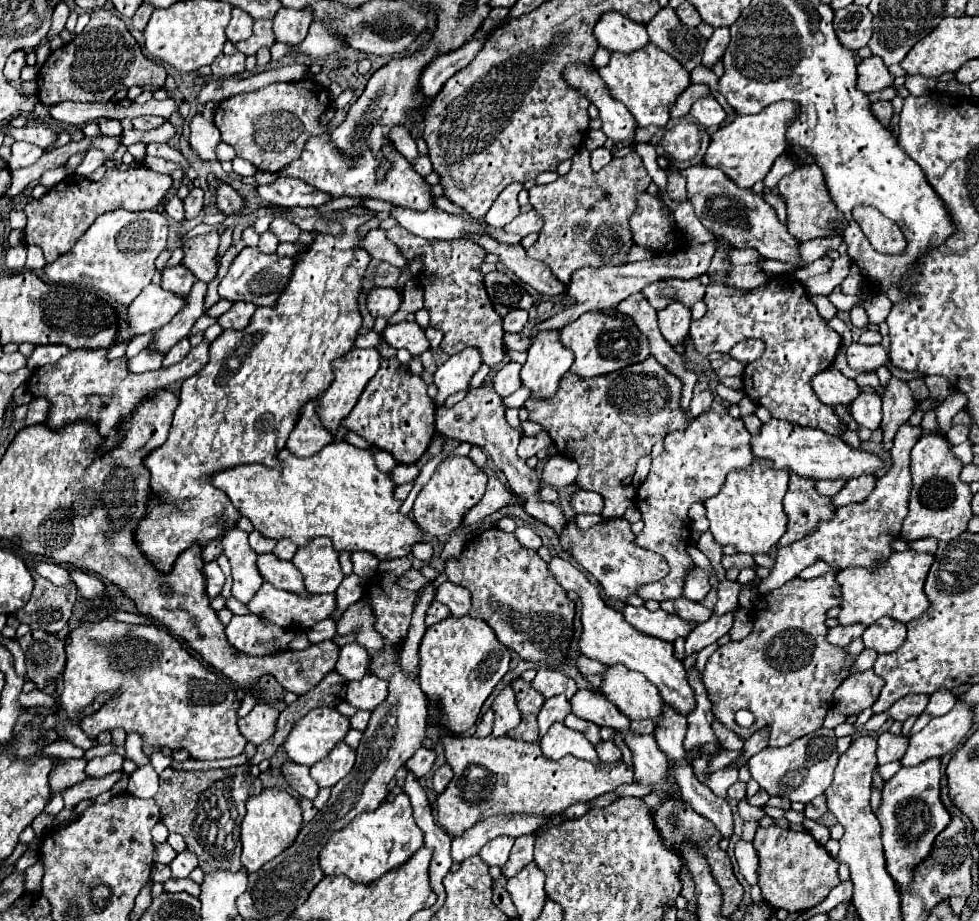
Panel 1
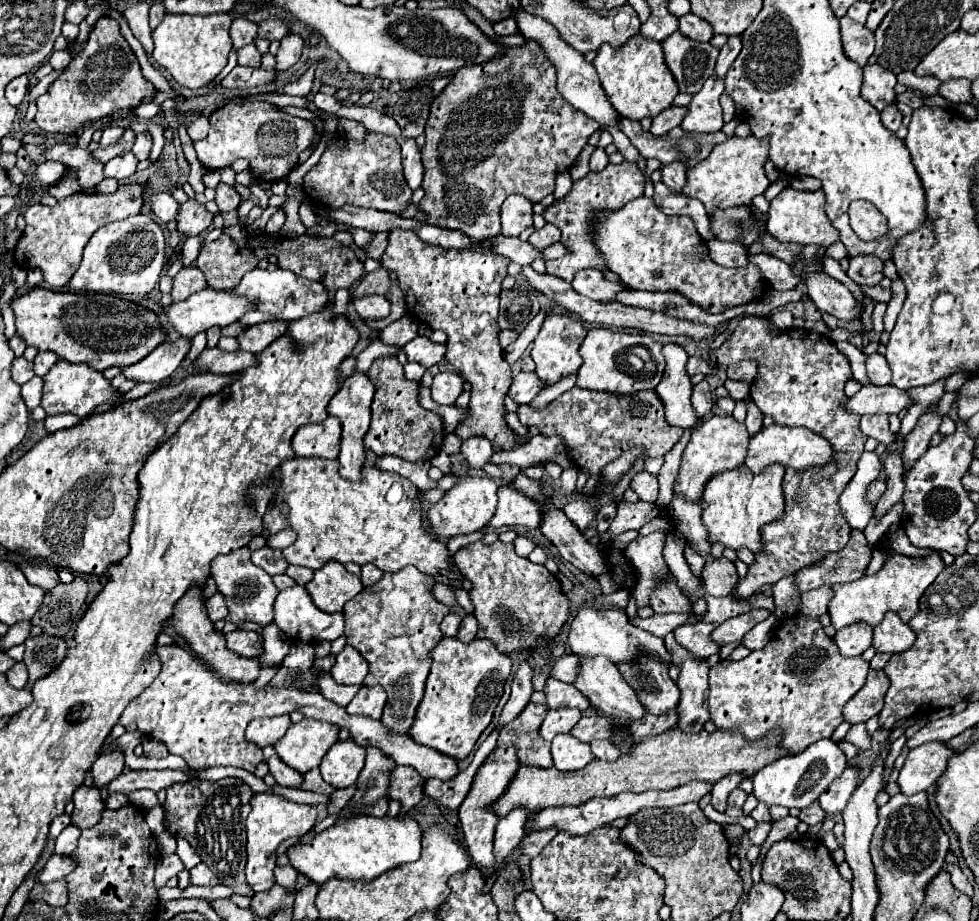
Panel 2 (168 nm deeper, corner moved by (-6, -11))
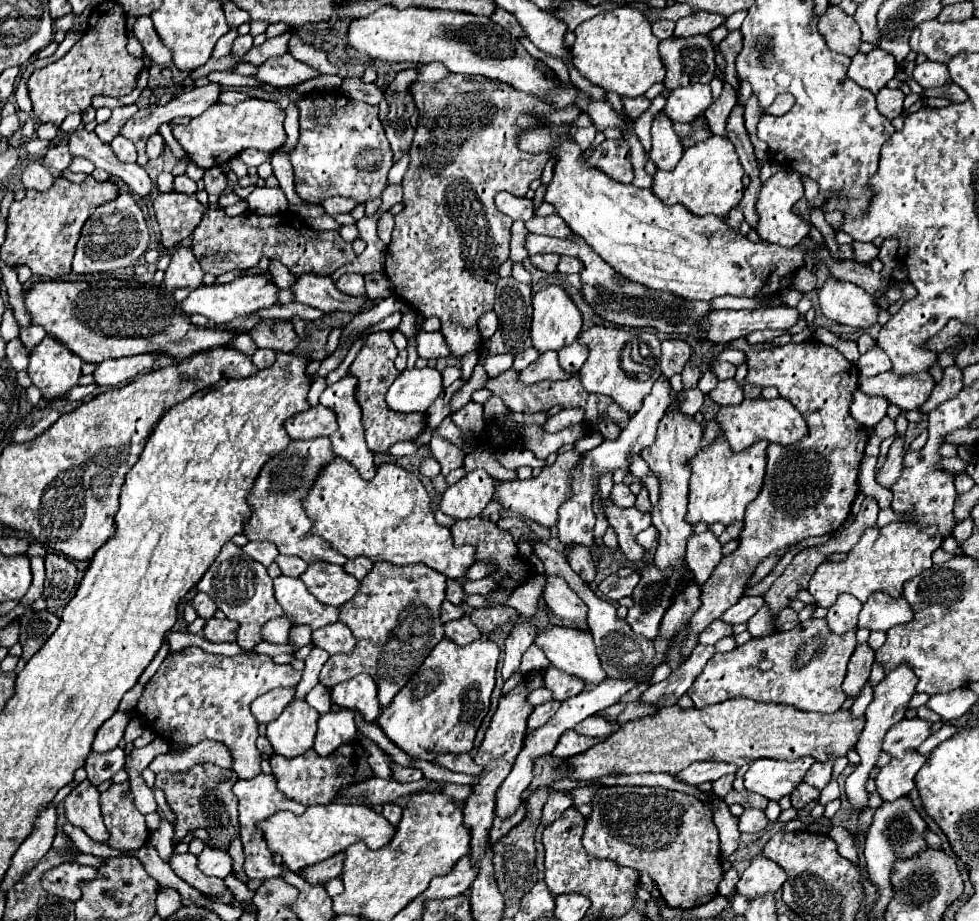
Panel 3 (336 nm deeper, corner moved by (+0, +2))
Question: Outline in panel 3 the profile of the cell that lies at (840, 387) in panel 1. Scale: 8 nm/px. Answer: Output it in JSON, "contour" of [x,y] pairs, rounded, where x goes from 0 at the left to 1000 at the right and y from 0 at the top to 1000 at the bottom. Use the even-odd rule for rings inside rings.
{"contour":[[[905,403],[897,409],[878,407],[878,422],[883,427],[905,431],[921,446],[938,446],[948,435],[954,418],[956,414],[948,403],[934,407],[915,407],[913,403]]]}

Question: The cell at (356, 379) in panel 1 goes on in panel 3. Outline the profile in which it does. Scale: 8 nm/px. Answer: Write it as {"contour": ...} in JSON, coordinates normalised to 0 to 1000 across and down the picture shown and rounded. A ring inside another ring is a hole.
{"contour":[[[353,407],[345,416],[331,422],[331,427],[327,429],[327,440],[339,444],[345,451],[345,466],[343,466],[343,470],[337,472],[337,479],[341,483],[341,492],[345,496],[349,496],[351,501],[360,503],[366,509],[366,514],[376,522],[376,520],[380,520],[384,516],[384,505],[382,505],[382,492],[374,485],[374,479],[372,479],[370,448],[368,448],[366,435],[362,431],[362,422],[364,422],[364,414]]]}

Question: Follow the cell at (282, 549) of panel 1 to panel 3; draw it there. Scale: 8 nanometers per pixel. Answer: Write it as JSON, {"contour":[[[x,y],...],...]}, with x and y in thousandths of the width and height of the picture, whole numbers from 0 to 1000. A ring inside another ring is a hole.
{"contour":[[[284,603],[282,611],[288,618],[288,622],[294,626],[306,626],[315,616],[313,609],[308,609],[306,605],[300,605],[300,603]]]}

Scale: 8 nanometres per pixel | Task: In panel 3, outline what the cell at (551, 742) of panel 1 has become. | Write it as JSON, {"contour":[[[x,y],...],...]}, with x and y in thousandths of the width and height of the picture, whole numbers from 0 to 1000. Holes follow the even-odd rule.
{"contour":[[[582,792],[582,796],[576,796],[574,798],[574,805],[570,805],[568,813],[566,813],[566,822],[586,822],[586,820],[592,820],[597,815],[601,815],[603,811],[615,807],[617,800],[599,800],[599,798],[592,798],[588,796],[586,792]]]}

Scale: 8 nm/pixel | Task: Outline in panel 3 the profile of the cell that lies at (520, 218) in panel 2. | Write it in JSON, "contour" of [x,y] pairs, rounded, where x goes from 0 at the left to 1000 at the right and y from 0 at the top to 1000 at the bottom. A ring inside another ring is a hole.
{"contour":[[[509,210],[507,223],[515,233],[519,233],[523,238],[539,240],[545,236],[545,220],[537,214],[525,214],[521,210]]]}

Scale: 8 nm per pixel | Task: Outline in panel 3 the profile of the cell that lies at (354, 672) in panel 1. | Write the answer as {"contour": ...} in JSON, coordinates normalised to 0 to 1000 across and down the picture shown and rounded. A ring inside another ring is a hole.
{"contour":[[[343,674],[339,679],[323,683],[319,687],[319,698],[341,711],[341,709],[358,709],[362,705],[364,694],[360,692],[360,685],[351,676]]]}

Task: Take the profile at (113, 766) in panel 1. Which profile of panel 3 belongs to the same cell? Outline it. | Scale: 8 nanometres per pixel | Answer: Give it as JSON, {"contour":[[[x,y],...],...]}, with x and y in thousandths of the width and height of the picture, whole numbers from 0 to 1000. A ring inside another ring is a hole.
{"contour":[[[118,772],[118,774],[116,774],[110,783],[106,783],[106,787],[100,792],[94,813],[96,813],[98,818],[108,818],[108,815],[118,813],[121,805],[127,800],[127,792],[129,792],[131,783],[133,783],[133,781],[131,781],[129,774]]]}

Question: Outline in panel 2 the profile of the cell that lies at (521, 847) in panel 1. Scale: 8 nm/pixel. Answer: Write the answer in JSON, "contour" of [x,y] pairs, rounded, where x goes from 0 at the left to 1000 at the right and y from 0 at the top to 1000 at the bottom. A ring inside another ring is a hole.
{"contour":[[[556,901],[556,903],[545,903],[545,906],[539,906],[535,912],[533,912],[533,927],[535,929],[550,929],[552,923],[560,916],[560,912],[564,912],[568,908],[568,901]]]}

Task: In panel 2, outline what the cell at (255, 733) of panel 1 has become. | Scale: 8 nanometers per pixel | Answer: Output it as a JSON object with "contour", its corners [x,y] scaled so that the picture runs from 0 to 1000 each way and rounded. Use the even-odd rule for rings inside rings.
{"contour":[[[282,777],[282,780],[264,780],[257,782],[251,790],[251,803],[259,806],[264,812],[272,812],[272,810],[280,810],[280,806],[284,806],[292,793],[296,790],[296,780],[294,777]]]}

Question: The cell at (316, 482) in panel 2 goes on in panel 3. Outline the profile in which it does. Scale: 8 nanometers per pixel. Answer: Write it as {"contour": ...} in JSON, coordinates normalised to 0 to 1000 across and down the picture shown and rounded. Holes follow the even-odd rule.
{"contour":[[[345,496],[331,507],[311,542],[311,550],[321,566],[317,579],[333,585],[355,607],[370,603],[378,609],[396,609],[402,613],[433,611],[458,629],[474,626],[486,609],[484,594],[464,594],[460,574],[445,568],[431,522],[400,503],[388,505],[384,518],[372,522],[358,503]]]}

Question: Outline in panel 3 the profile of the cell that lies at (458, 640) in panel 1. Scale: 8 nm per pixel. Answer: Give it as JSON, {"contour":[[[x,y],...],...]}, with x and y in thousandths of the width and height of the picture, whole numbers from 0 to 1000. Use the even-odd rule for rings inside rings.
{"contour":[[[451,694],[398,765],[388,770],[384,787],[419,824],[441,828],[451,818],[478,818],[501,770],[509,711],[509,700],[498,694],[484,696],[476,702]]]}

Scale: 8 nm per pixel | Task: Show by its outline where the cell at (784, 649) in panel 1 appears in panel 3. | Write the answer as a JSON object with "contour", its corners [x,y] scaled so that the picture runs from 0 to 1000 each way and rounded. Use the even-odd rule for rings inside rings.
{"contour":[[[825,672],[819,676],[819,681],[813,681],[809,685],[795,685],[793,689],[776,694],[770,692],[762,700],[752,702],[746,709],[729,709],[729,713],[717,726],[715,735],[709,737],[707,746],[703,748],[703,755],[709,761],[711,770],[731,765],[748,757],[764,757],[780,763],[811,765],[817,772],[852,774],[860,768],[864,759],[864,752],[860,750],[860,739],[864,735],[864,722],[868,718],[868,709],[872,709],[872,702],[874,702],[874,685],[852,689],[846,683],[844,672]],[[829,692],[840,692],[846,698],[842,707],[836,707],[825,722],[813,726],[811,724],[813,705]],[[776,716],[787,716],[791,724],[778,731],[776,726],[772,726],[772,720]]]}

